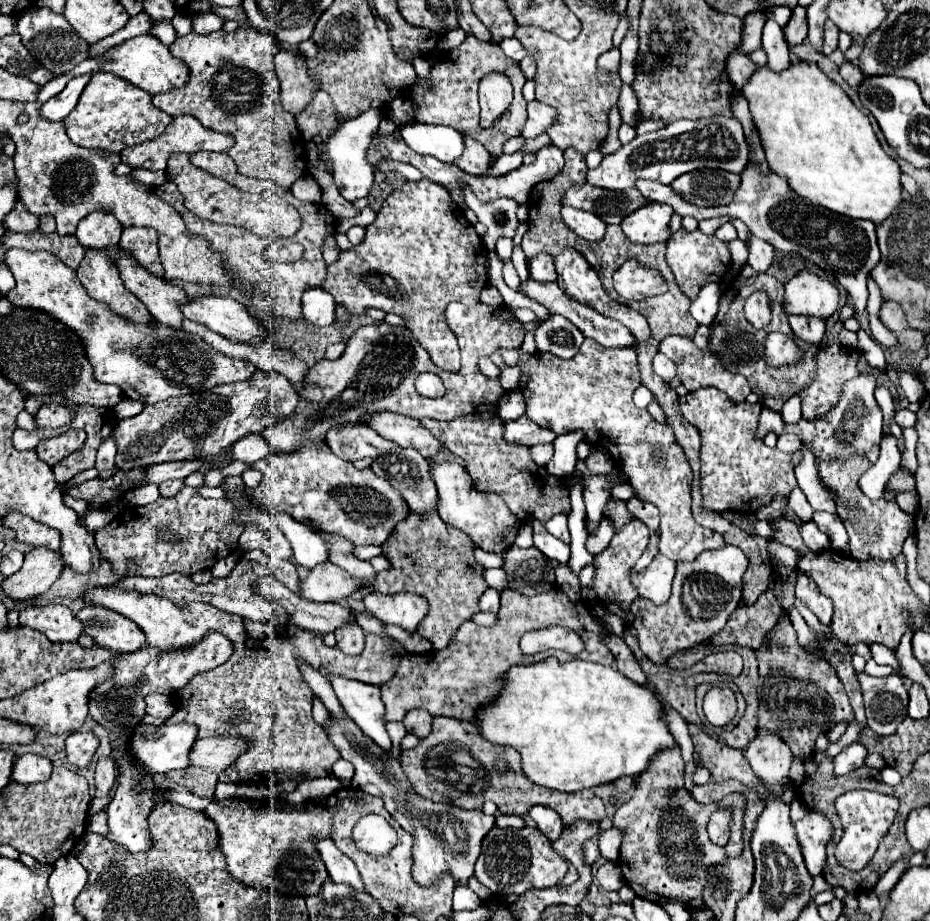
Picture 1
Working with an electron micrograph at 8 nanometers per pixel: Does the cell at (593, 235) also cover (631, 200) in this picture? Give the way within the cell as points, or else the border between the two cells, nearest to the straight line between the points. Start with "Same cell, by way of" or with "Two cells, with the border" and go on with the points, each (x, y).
Two cells, with the border (562, 205), (572, 206), (573, 208), (586, 210), (587, 212), (593, 212), (595, 216), (598, 216), (605, 224), (608, 225)

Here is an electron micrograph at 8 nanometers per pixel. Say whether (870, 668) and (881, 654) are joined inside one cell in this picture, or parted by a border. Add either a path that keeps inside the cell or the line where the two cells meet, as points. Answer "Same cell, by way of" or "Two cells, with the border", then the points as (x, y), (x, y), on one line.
Two cells, with the border (872, 658), (879, 665), (887, 665), (891, 666), (891, 668), (895, 668), (895, 670), (897, 670), (897, 673)

